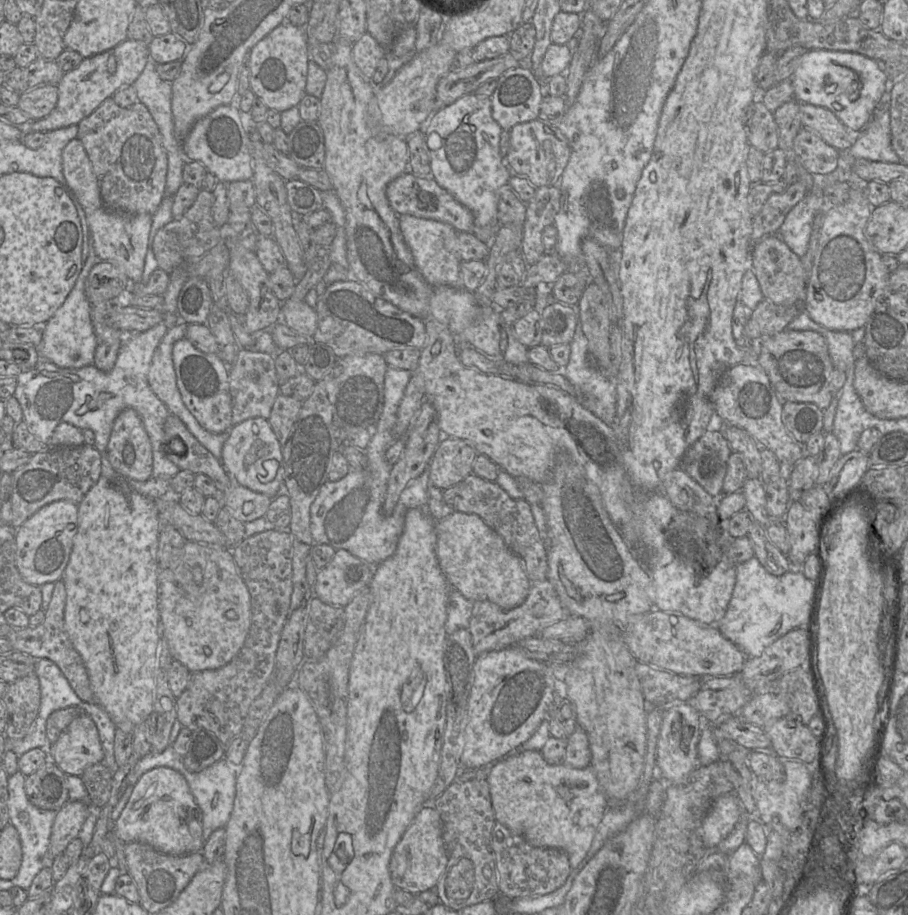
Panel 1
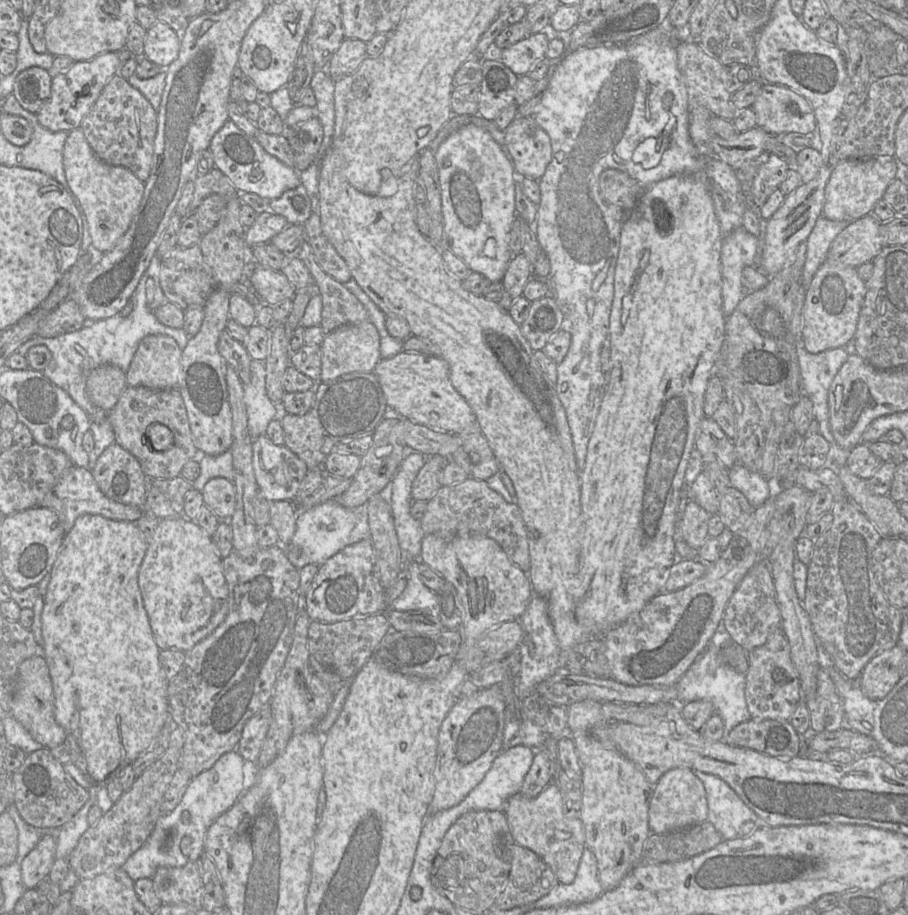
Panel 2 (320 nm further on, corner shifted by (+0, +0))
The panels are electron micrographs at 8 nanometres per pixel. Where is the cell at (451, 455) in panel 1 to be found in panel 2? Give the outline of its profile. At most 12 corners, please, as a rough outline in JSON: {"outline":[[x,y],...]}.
{"outline":[[426,456],[412,483],[413,501],[428,501],[442,486],[449,458]]}

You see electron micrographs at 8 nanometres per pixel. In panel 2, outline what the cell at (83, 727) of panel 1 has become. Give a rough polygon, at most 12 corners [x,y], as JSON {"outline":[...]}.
{"outline":[[42,653],[20,664],[10,714],[44,748],[66,740]]}

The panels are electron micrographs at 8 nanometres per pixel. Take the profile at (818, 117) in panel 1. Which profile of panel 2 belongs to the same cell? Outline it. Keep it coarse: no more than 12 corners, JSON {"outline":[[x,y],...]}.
{"outline":[[763,82],[750,108],[772,135],[817,130],[810,103]]}

